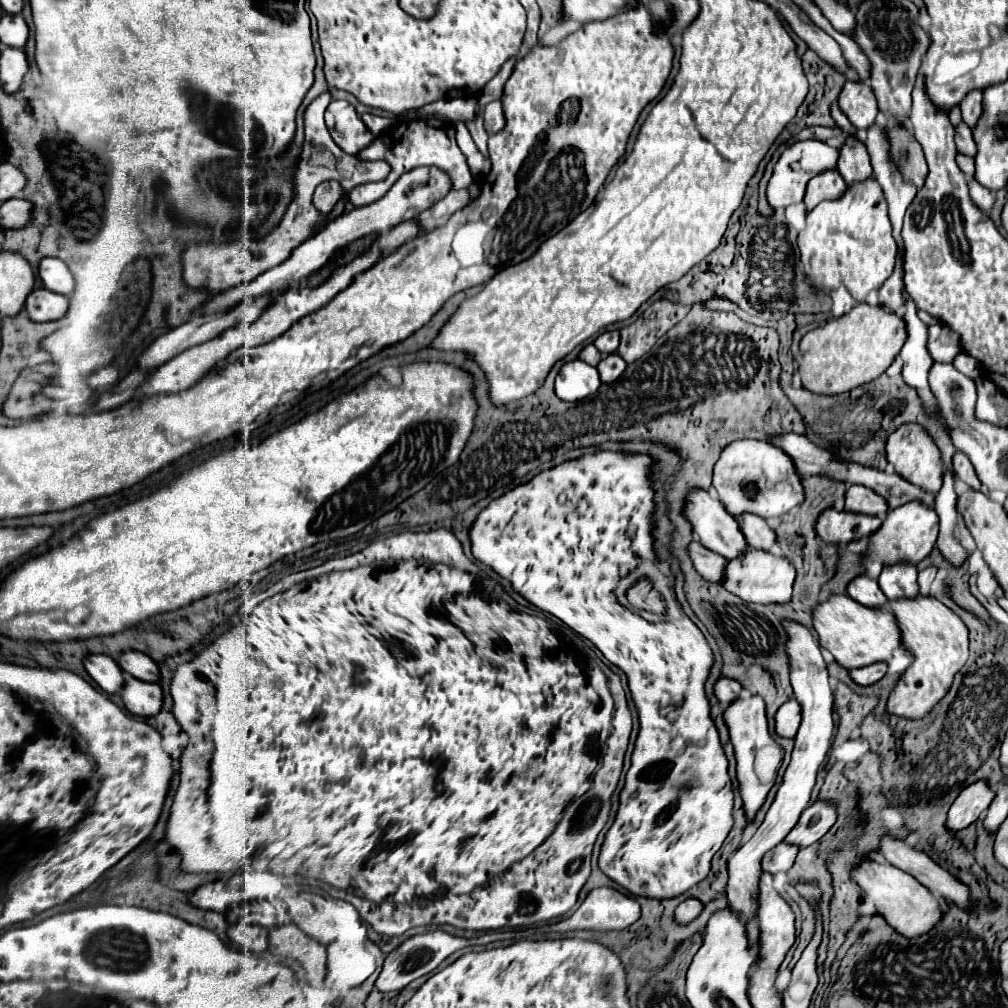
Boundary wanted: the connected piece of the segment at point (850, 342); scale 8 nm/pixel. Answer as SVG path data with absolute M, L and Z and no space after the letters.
M859 303L847 315L843 315L839 319L829 319L823 327L817 327L817 329L809 331L807 335L803 335L803 339L799 343L799 351L795 355L797 373L801 375L803 387L809 389L811 393L819 393L819 395L847 393L859 385L875 381L893 363L893 359L901 351L905 339L907 339L907 333L903 327L903 319L899 315L887 313L879 305L869 307L867 303Z

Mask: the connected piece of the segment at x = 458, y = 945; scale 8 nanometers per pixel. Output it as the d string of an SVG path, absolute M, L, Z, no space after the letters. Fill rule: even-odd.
M433 931L433 933L423 933L423 935L413 935L409 939L405 939L399 947L395 947L383 961L383 969L375 981L375 989L381 993L389 993L389 991L401 991L405 989L411 981L415 981L417 977L423 977L427 973L431 973L445 957L449 957L451 953L463 949L463 947L473 947L473 945L485 945L491 941L497 940L513 940L521 937L519 931L497 931L488 932L471 937L457 937L457 935L449 935L445 931Z

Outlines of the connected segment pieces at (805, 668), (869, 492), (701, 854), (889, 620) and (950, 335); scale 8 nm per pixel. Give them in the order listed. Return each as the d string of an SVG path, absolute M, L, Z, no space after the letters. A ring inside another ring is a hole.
M781 621L781 625L787 633L785 653L789 659L789 669L791 669L791 675L789 675L791 687L793 687L793 695L795 695L797 703L801 705L803 721L795 735L795 749L791 755L791 763L783 775L783 783L775 795L775 801L765 815L765 821L759 825L755 835L747 843L743 843L739 847L739 851L733 853L727 861L727 865L729 865L729 883L727 883L729 909L733 909L733 913L737 913L743 919L745 929L747 929L749 949L755 955L759 953L759 925L757 925L759 899L757 897L759 897L759 879L763 873L761 859L769 849L773 849L777 843L781 843L785 839L791 825L797 823L799 815L807 807L819 765L825 761L825 755L827 755L829 743L831 743L831 733L835 727L833 717L831 717L833 693L829 687L829 679L827 679L827 663L821 655L821 649L819 649L815 637L811 635L811 631L805 625L801 625L797 621Z
M849 485L845 495L845 509L853 513L875 515L879 519L885 519L889 511L887 501L879 493L875 493L873 489L865 489L863 485Z
M611 451L567 461L491 501L489 507L479 513L469 535L475 559L510 581L514 591L528 602L581 633L613 665L625 671L639 713L639 735L631 755L631 767L625 775L625 785L619 793L619 811L611 829L605 833L599 853L599 869L633 895L665 899L681 895L707 877L713 855L733 827L733 789L727 773L727 757L719 743L715 723L709 717L709 701L703 691L713 665L713 653L705 637L687 617L653 625L639 617L635 609L625 609L613 595L617 581L635 569L639 557L653 560L663 573L670 573L669 560L659 562L653 553L653 489L649 483L649 465L651 459L647 455ZM561 493L567 495L563 505L557 503ZM629 525L635 526L632 533L627 531Z
M831 595L813 609L813 629L823 651L833 655L833 661L847 671L885 662L889 667L893 651L901 645L901 633L895 617L885 609L869 609L853 601L849 595Z
M941 323L928 328L928 341L929 351L935 361L953 361L955 355L961 351L959 335ZM937 357L947 357L947 359L937 359Z

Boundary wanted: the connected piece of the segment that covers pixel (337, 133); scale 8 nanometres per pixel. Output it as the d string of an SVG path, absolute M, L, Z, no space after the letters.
M331 101L325 111L325 123L333 141L349 155L357 155L373 141L373 133L369 135L355 107L347 101Z

